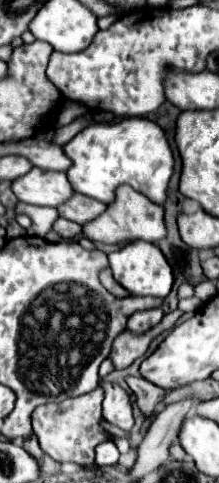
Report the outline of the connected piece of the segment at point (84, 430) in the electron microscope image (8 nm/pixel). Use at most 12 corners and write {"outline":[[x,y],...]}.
{"outline":[[104,391],[38,406],[32,428],[58,462],[92,466]]}

